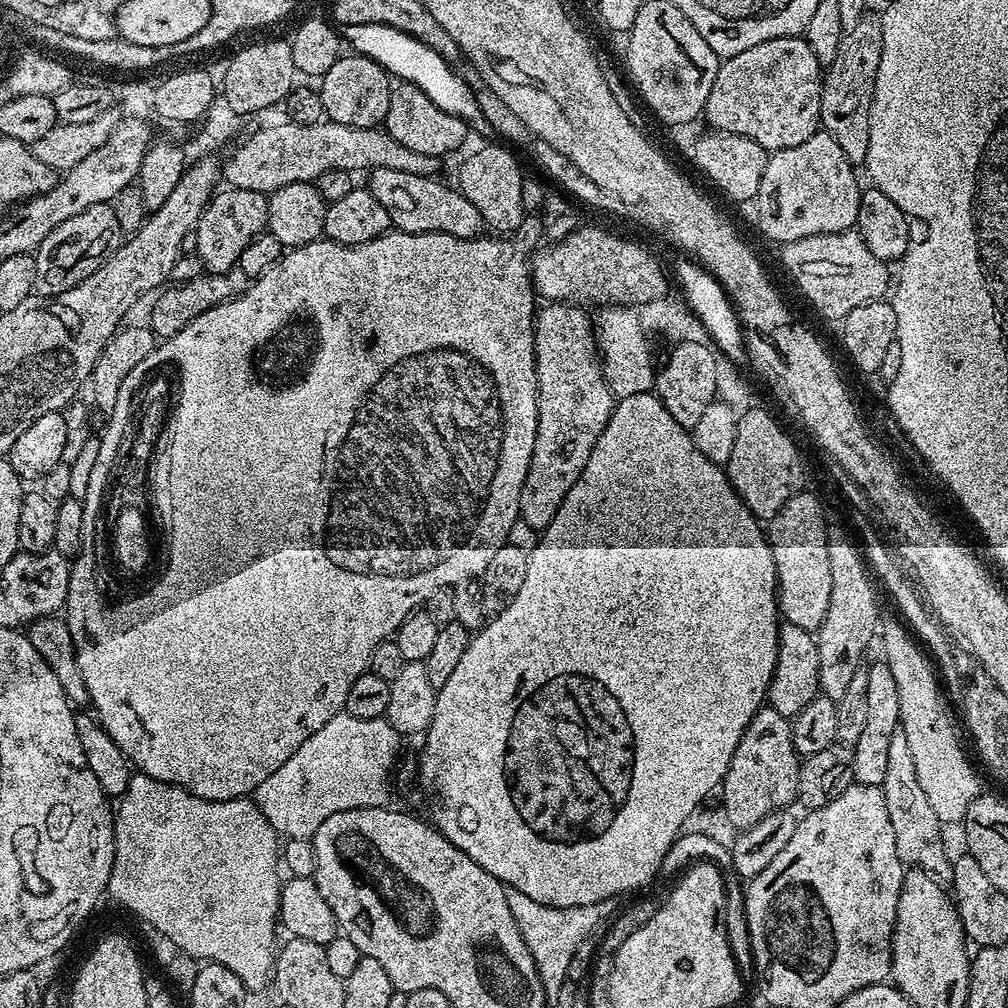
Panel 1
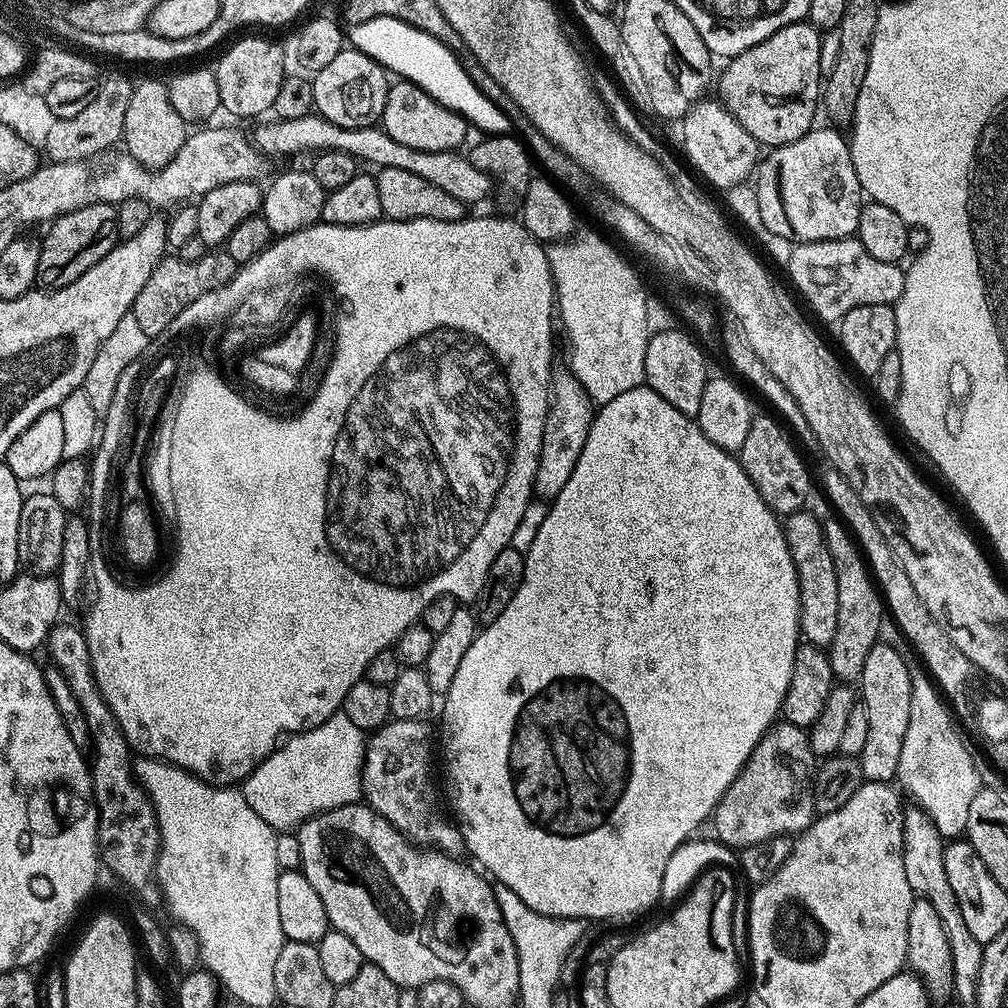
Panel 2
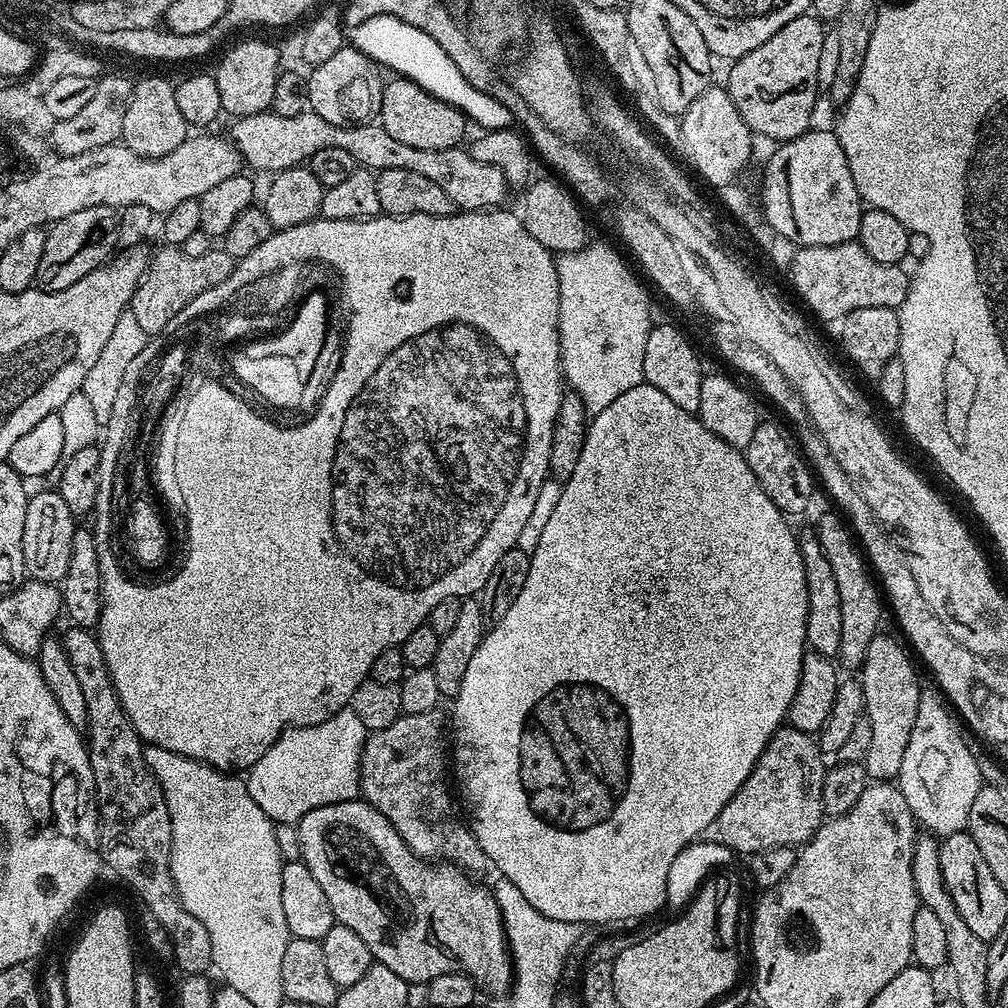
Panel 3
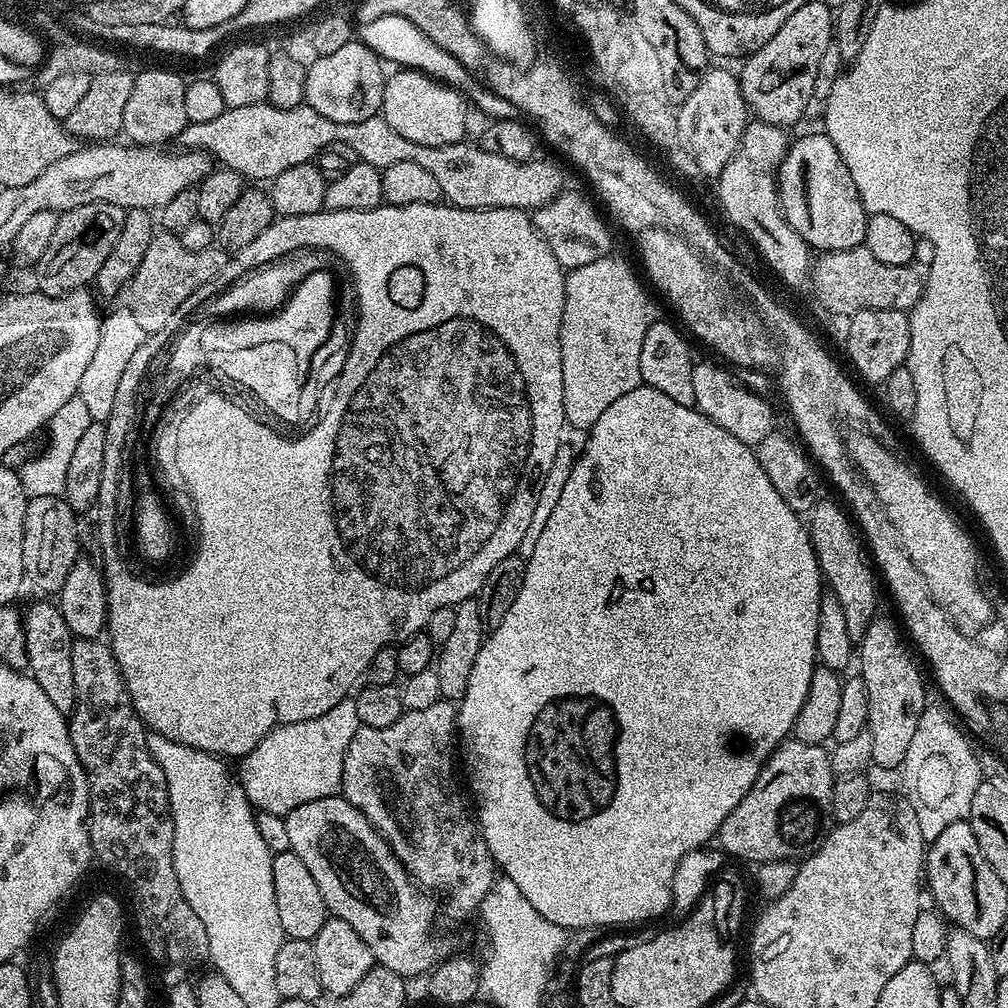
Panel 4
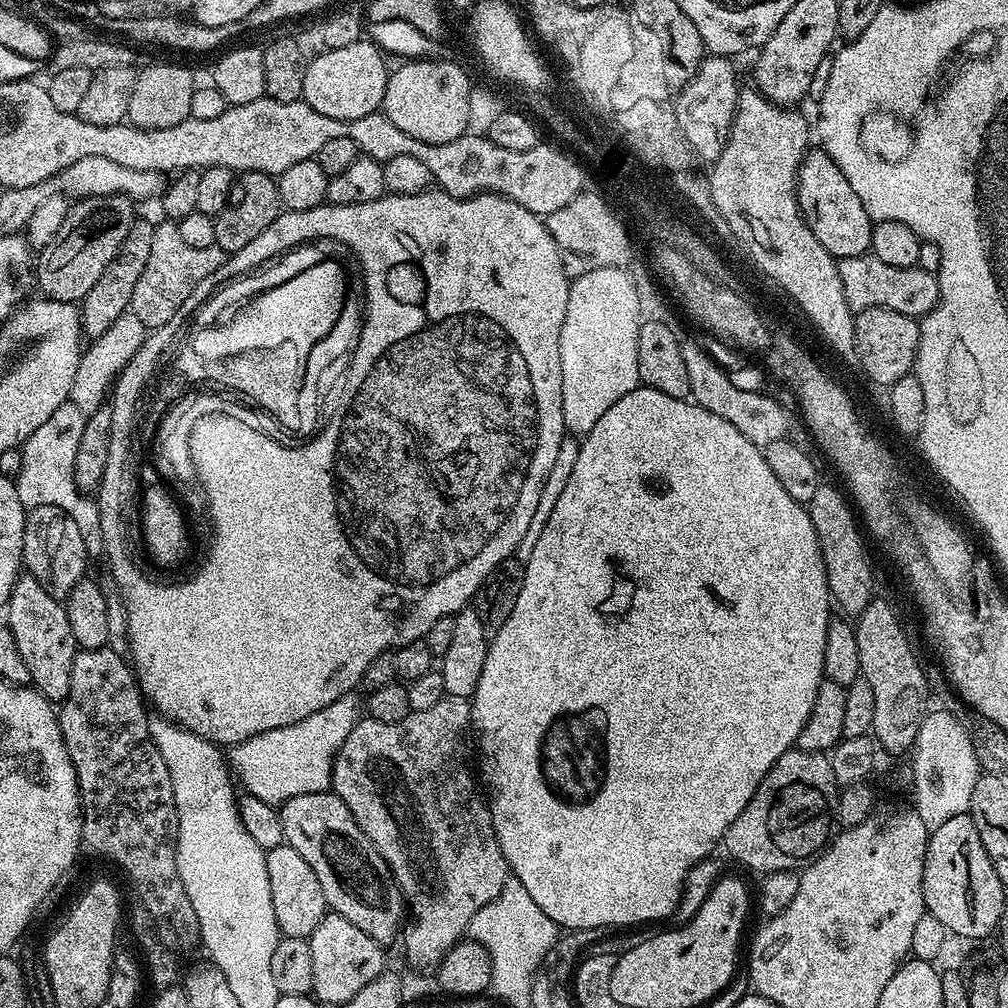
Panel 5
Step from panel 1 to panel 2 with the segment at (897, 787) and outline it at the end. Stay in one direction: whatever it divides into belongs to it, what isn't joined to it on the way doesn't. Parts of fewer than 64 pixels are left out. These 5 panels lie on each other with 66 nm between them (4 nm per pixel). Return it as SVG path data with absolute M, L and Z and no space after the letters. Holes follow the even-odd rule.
M919 806L904 809L904 853L902 866L906 866L906 882L910 882L913 893L923 894L938 910L952 944L952 972L954 975L954 996L966 1006L975 1002L975 983L978 981L978 970L982 961L983 947L976 941L974 934L966 927L962 918L962 910L958 910L958 898L954 898L954 890L950 890L950 882L946 878L946 862L944 850L945 837L940 835L938 826L934 826L931 817Z

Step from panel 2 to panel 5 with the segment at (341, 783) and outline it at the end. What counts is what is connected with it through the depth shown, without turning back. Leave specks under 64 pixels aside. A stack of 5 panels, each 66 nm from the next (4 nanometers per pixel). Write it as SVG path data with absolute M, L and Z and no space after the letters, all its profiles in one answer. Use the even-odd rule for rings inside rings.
M349 694L338 698L338 702L330 702L330 706L322 706L322 710L314 710L310 718L259 732L241 744L231 745L226 759L234 769L239 787L244 787L247 795L273 806L284 804L298 794L326 792L332 786L332 764L338 750L361 718L361 697Z

